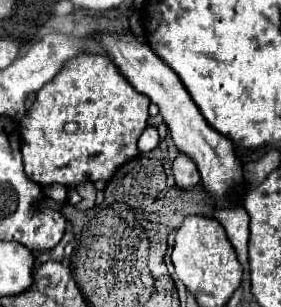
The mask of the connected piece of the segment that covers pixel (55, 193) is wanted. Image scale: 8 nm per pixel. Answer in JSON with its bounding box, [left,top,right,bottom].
[43,184,67,203]

